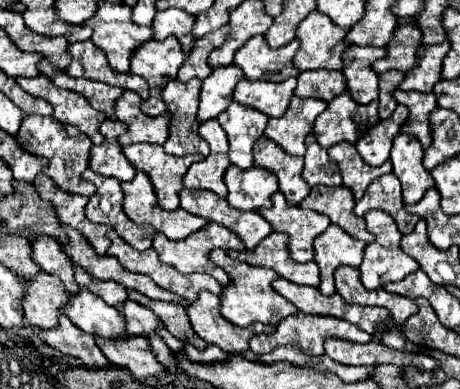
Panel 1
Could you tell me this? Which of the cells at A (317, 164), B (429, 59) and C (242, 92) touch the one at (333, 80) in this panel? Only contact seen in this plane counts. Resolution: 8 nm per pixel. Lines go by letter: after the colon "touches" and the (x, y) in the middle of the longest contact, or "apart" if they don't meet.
A: apart
B: apart
C: touches (295, 86)

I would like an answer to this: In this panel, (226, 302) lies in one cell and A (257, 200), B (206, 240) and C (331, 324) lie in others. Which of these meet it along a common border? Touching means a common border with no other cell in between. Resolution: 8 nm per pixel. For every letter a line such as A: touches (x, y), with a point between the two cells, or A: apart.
A: apart
B: touches (219, 266)
C: touches (286, 316)

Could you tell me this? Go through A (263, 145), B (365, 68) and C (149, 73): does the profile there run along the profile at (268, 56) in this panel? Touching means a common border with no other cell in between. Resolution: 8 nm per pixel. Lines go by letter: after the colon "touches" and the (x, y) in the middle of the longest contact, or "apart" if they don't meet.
A: apart
B: apart
C: apart

